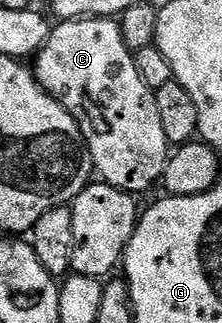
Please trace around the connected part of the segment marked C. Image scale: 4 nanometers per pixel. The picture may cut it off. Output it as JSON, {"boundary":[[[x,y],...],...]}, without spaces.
{"boundary":[[[86,18],[60,21],[50,31],[47,42],[35,57],[35,63],[36,80],[45,92],[51,93],[75,118],[85,144],[91,149],[96,175],[104,183],[124,192],[140,194],[160,181],[165,172],[165,163],[171,155],[171,145],[167,142],[167,134],[163,134],[159,106],[155,106],[155,92],[144,84],[143,78],[139,78],[133,53],[123,42],[121,25],[116,19]]]}

